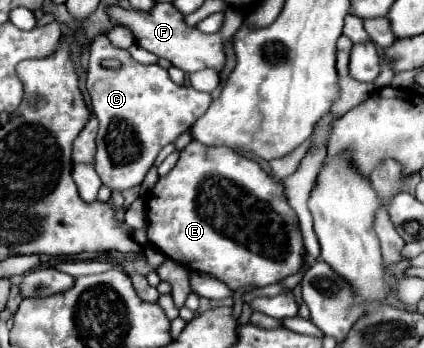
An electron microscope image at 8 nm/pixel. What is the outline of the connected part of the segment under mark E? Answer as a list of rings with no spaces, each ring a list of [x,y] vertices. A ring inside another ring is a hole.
[[[191,140],[183,150],[181,150],[181,158],[177,160],[177,164],[173,166],[173,170],[159,178],[159,182],[155,184],[155,188],[151,190],[151,196],[147,200],[147,238],[151,244],[155,244],[165,256],[169,256],[171,260],[183,264],[185,268],[193,270],[193,272],[203,272],[203,274],[209,274],[221,282],[225,282],[231,290],[239,290],[243,286],[249,286],[249,284],[255,284],[255,286],[267,286],[267,284],[277,284],[279,280],[299,272],[301,268],[301,262],[303,262],[303,256],[305,256],[305,248],[301,244],[301,232],[299,232],[299,224],[297,224],[297,216],[295,212],[289,208],[287,204],[287,198],[285,198],[285,192],[281,188],[281,184],[277,184],[257,162],[249,160],[249,158],[243,158],[239,156],[237,152],[233,152],[231,148],[227,146],[205,146],[197,140]]]

